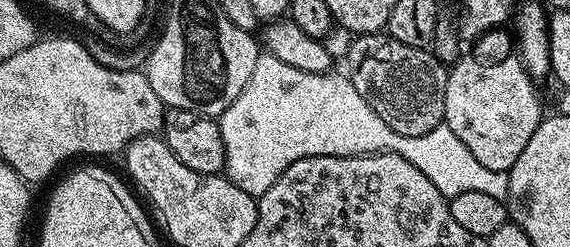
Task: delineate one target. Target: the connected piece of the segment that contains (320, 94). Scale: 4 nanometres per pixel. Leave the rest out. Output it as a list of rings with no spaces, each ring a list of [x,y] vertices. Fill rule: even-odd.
[[[268,53],[258,54],[255,61],[255,69],[251,73],[251,81],[243,85],[243,93],[231,101],[228,109],[219,117],[221,132],[223,133],[223,145],[225,146],[225,170],[224,174],[243,193],[254,197],[260,197],[279,181],[279,177],[295,161],[303,157],[315,157],[316,155],[375,155],[378,151],[390,151],[415,165],[419,173],[427,176],[427,181],[439,189],[446,197],[452,197],[459,193],[487,193],[491,197],[504,200],[509,194],[509,177],[506,172],[487,169],[482,165],[451,133],[451,129],[444,125],[431,129],[431,133],[423,133],[419,137],[407,137],[403,133],[395,133],[363,97],[359,97],[359,89],[344,74],[326,73],[316,75],[307,73],[303,69],[295,69],[295,65],[287,65],[287,61],[279,61]]]

